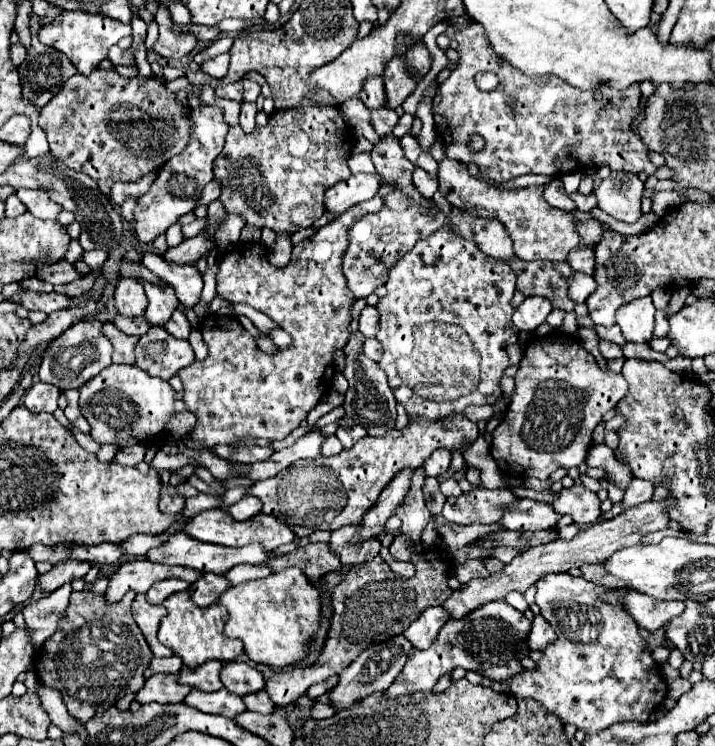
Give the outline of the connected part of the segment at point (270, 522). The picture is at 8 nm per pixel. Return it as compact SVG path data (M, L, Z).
M207 509L195 517L191 517L185 527L183 527L183 533L187 533L189 537L197 539L197 541L203 541L203 543L212 543L219 545L229 545L229 547L243 547L243 545L249 545L249 543L261 543L267 551L273 551L277 549L279 545L285 545L285 543L291 543L293 541L293 531L283 523L279 521L277 517L273 515L265 515L265 513L259 513L247 521L235 521L227 511L223 509Z

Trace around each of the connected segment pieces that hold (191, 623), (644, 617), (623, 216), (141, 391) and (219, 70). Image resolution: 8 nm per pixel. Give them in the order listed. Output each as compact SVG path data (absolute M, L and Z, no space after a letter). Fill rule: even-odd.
M179 591L179 593L171 595L171 597L167 597L163 601L163 605L165 605L165 609L169 613L167 613L167 617L161 619L159 641L165 647L169 647L173 653L181 655L183 663L189 669L197 669L199 665L203 665L205 661L211 661L211 659L229 663L229 661L243 655L243 643L223 635L223 625L225 625L227 617L229 617L225 607L215 603L215 605L209 605L209 607L201 609L201 607L193 605L189 591Z
M615 589L601 595L605 603L619 605L623 611L627 611L639 627L645 627L649 631L655 631L669 623L673 617L683 613L683 601L659 601L649 595L643 595L633 589Z
M613 171L607 179L599 183L595 189L599 209L617 221L635 223L641 217L641 197L643 197L643 181L625 171Z
M111 365L105 371L101 371L97 377L93 377L89 383L85 383L81 389L81 399L79 399L79 407L83 417L89 421L91 425L91 437L97 443L115 443L117 447L133 447L133 445L143 445L147 441L159 441L163 431L167 429L169 419L175 415L175 389L157 377L151 377L149 373L141 371L135 365Z
M221 53L221 55L217 55L217 57L205 59L203 65L201 65L201 71L205 71L207 75L219 79L219 77L225 77L227 67L229 67L229 53Z

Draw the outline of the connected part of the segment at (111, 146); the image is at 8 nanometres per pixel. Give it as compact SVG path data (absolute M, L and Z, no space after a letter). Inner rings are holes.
M95 69L91 75L75 73L39 115L39 127L47 135L51 155L69 169L89 175L105 195L115 181L137 181L151 169L161 167L187 147L191 135L189 111L181 109L175 93L169 93L163 81L163 77L145 79L139 75L129 79L121 77L115 69Z

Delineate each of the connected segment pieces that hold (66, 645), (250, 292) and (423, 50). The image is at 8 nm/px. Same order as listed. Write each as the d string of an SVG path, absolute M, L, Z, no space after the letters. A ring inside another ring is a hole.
M73 591L71 603L65 613L63 623L59 625L57 633L51 635L43 643L43 655L41 649L35 653L35 675L53 689L59 689L63 693L67 711L71 717L75 717L81 723L87 723L99 709L109 709L127 693L137 693L143 683L143 671L149 667L149 661L153 659L153 653L141 635L141 629L137 627L133 615L131 615L131 603L135 593L127 593L119 603L105 603L103 595L93 595L89 591Z
M373 197L365 203L353 205L349 211L345 211L339 219L335 219L331 225L325 225L317 231L315 237L301 241L293 247L291 261L285 267L275 267L269 263L266 248L259 242L252 243L251 248L239 252L238 247L223 253L219 260L219 273L217 273L217 295L223 297L229 303L247 303L253 309L265 313L269 319L273 319L281 329L285 329L293 345L287 349L277 349L275 353L265 353L257 349L257 341L251 337L249 331L241 327L241 323L235 317L227 315L207 315L201 321L199 331L203 333L205 343L209 345L209 359L205 361L193 361L189 367L181 369L177 375L183 381L185 391L185 403L191 413L197 415L197 427L193 429L193 439L203 441L207 445L219 445L219 443L233 443L237 437L255 435L265 439L285 439L293 429L301 425L301 421L307 419L309 411L319 403L323 393L331 387L331 379L335 375L333 371L333 355L335 351L343 349L349 339L349 326L351 315L349 307L355 301L353 293L347 289L347 281L341 271L341 257L347 249L347 229L361 219L363 215L377 213L383 207L383 197ZM329 233L331 233L331 259L319 259L319 253L327 253L329 245Z
M417 41L401 59L393 59L385 69L385 91L387 91L387 107L397 109L403 99L415 91L417 83L429 73L433 65L431 53L423 41Z

